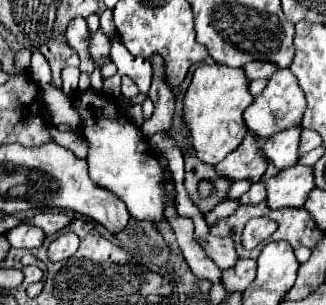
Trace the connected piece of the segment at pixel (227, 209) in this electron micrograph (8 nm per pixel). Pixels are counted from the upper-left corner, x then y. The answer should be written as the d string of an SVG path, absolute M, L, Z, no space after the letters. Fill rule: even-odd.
M235 198L235 200L225 200L223 204L219 204L211 214L205 214L205 222L209 224L209 226L213 226L213 224L217 224L219 220L223 220L223 218L227 218L227 216L231 216L237 208L239 208L239 200Z

